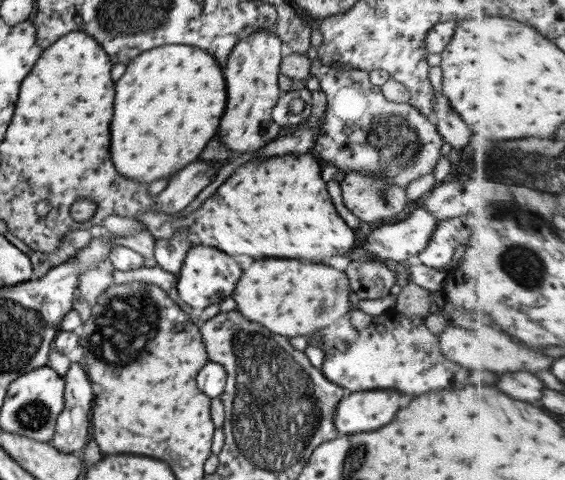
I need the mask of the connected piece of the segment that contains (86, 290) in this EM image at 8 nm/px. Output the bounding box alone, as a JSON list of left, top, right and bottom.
[74,256,113,308]

